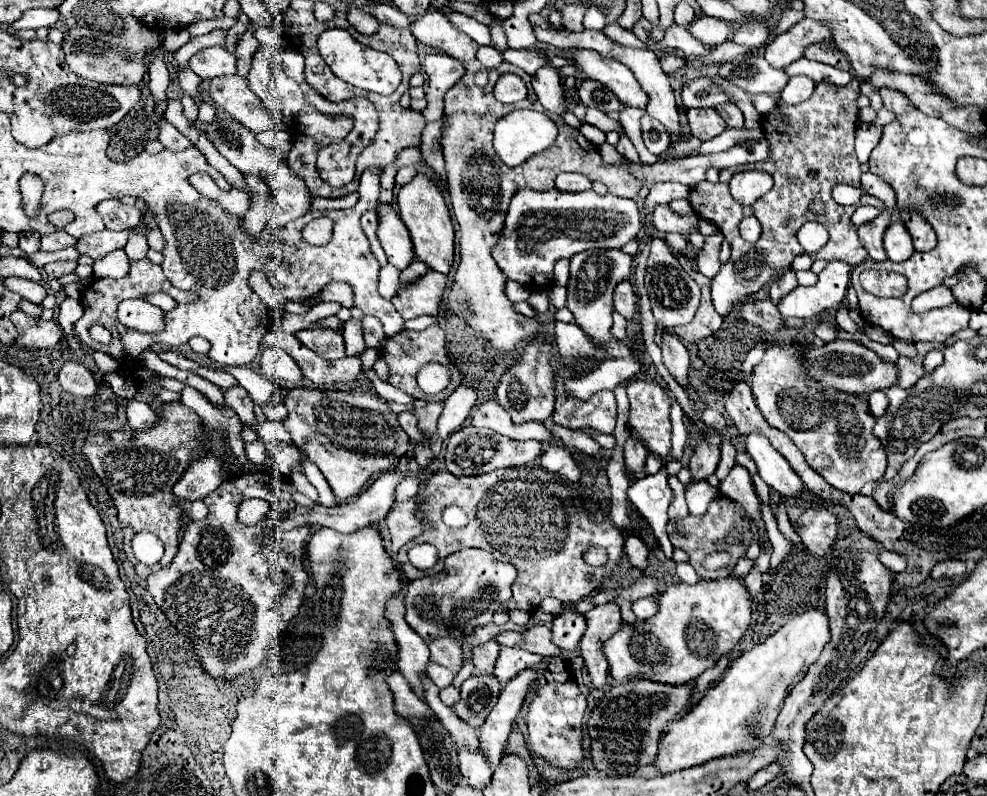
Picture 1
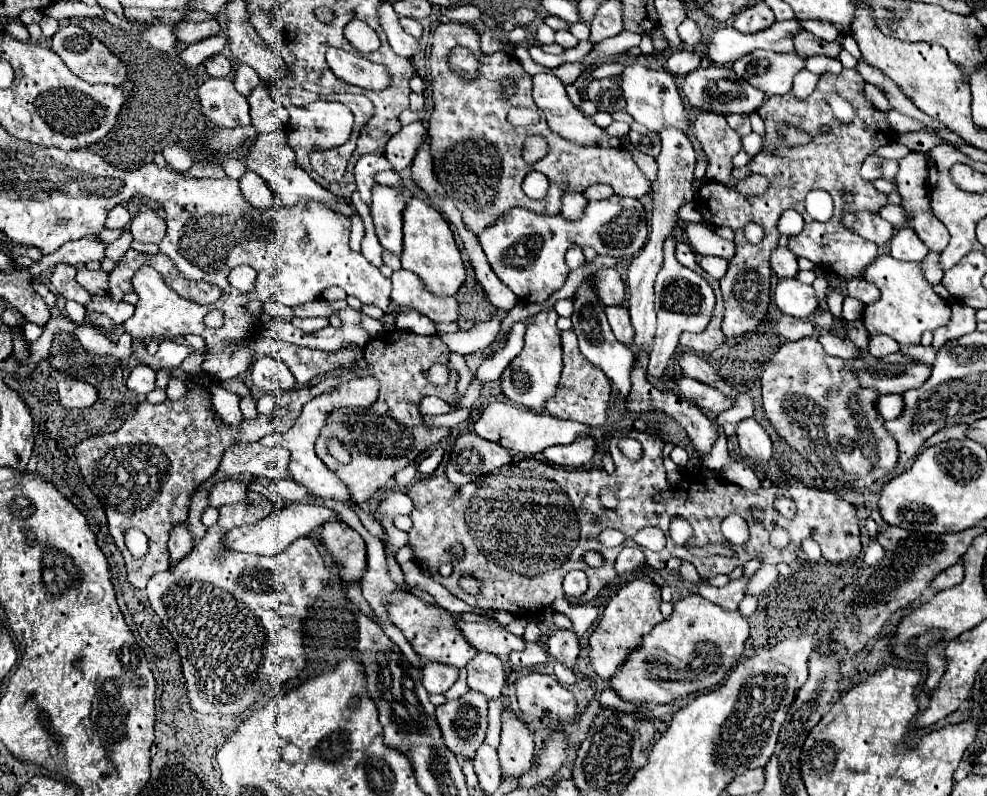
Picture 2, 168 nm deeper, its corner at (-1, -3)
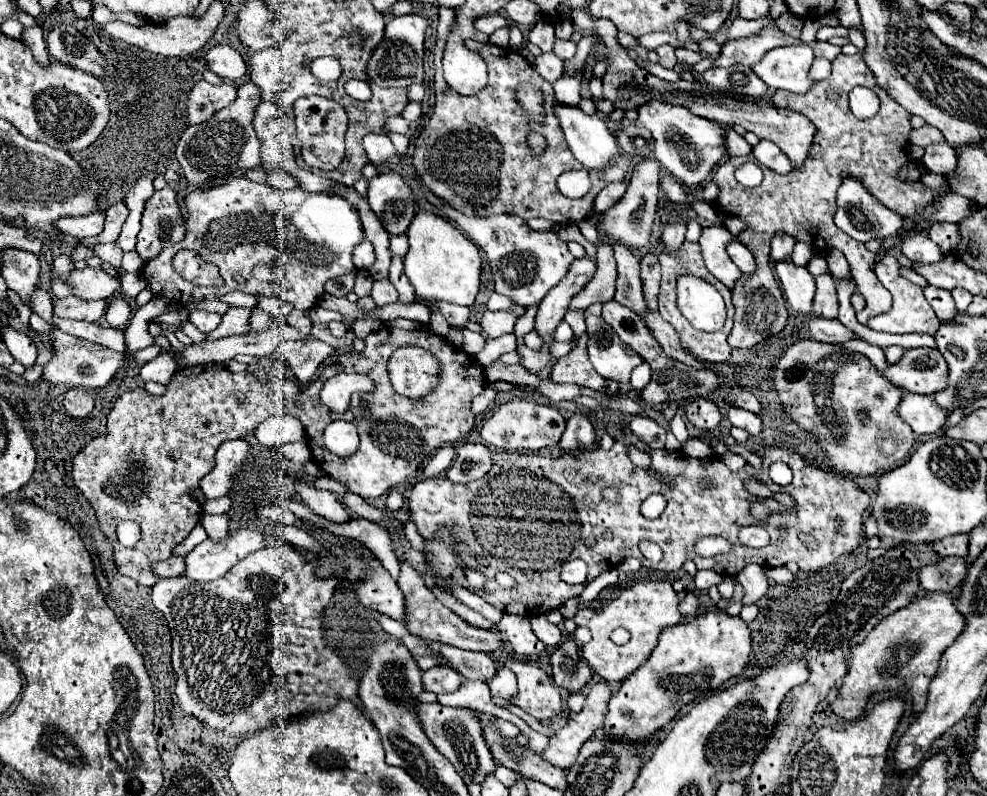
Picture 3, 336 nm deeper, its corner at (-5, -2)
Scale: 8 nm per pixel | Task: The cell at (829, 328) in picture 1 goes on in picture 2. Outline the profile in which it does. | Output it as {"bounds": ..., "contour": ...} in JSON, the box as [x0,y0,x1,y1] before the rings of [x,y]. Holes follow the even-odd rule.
{"bounds":[813,310,835,330],"contour":[[[815,310],[815,312],[817,314],[813,314],[813,322],[817,324],[817,328],[819,330],[829,330],[833,320],[835,320],[835,316],[831,312],[827,312],[827,310]]]}

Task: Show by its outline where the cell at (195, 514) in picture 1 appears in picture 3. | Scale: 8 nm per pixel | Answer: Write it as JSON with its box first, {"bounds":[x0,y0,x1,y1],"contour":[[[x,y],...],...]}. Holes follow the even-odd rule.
{"bounds":[201,515,229,539],"contour":[[[203,515],[201,523],[211,539],[221,539],[229,531],[229,517],[227,515]]]}

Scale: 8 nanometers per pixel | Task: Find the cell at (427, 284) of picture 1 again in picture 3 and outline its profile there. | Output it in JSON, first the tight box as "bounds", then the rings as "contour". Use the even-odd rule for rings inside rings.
{"bounds":[431,303,469,327],"contour":[[[433,303],[431,309],[441,313],[453,327],[465,327],[465,323],[469,319],[469,307],[461,307],[461,305],[453,305],[453,303]]]}

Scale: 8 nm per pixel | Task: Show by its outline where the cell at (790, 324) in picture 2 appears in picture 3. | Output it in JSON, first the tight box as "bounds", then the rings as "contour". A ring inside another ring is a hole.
{"bounds":[803,317,855,343],"contour":[[[809,317],[803,327],[809,337],[823,341],[823,343],[845,343],[847,339],[853,339],[855,335],[843,327],[837,319],[821,319],[821,317]]]}

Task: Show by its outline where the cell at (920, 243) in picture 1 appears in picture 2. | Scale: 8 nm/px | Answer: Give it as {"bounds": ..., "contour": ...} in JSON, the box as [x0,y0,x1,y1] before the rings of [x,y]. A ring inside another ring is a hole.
{"bounds":[897,152,949,252],"contour":[[[911,152],[899,162],[899,172],[897,172],[897,184],[899,184],[899,194],[903,196],[903,208],[907,210],[909,216],[909,226],[917,232],[917,236],[927,244],[929,250],[933,252],[943,252],[947,242],[949,242],[949,232],[945,224],[933,214],[931,202],[929,202],[929,182],[927,182],[927,154],[921,152]]]}

